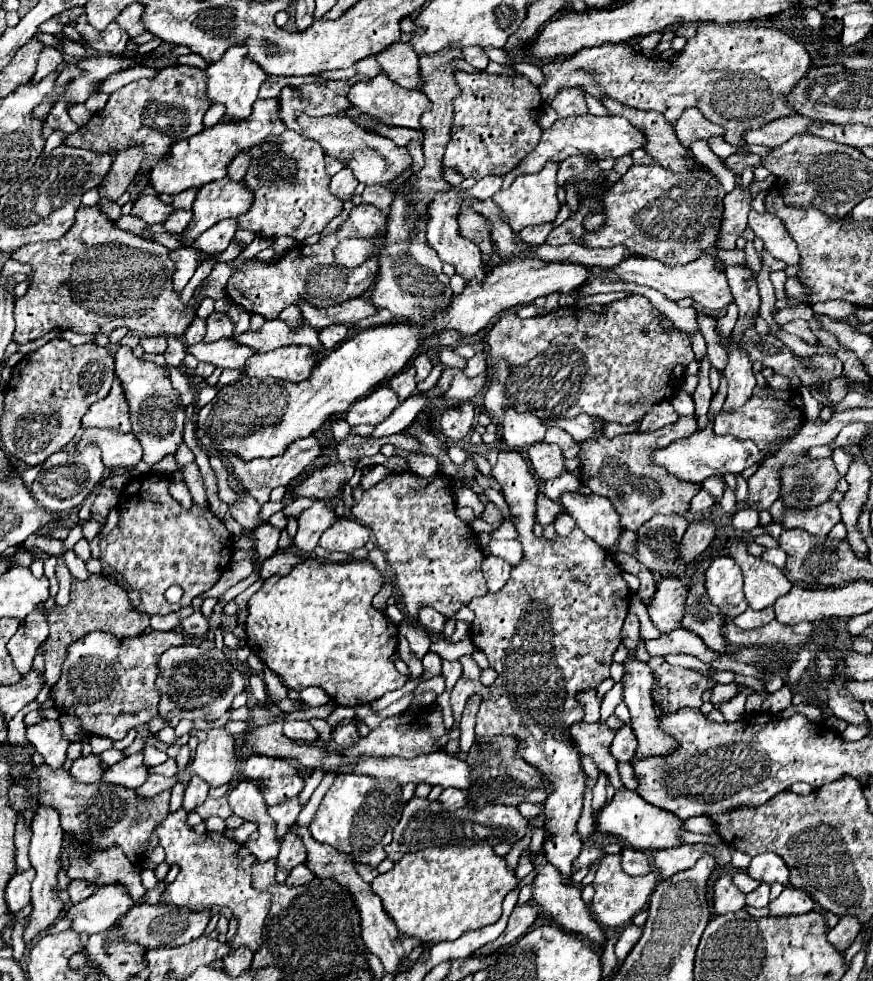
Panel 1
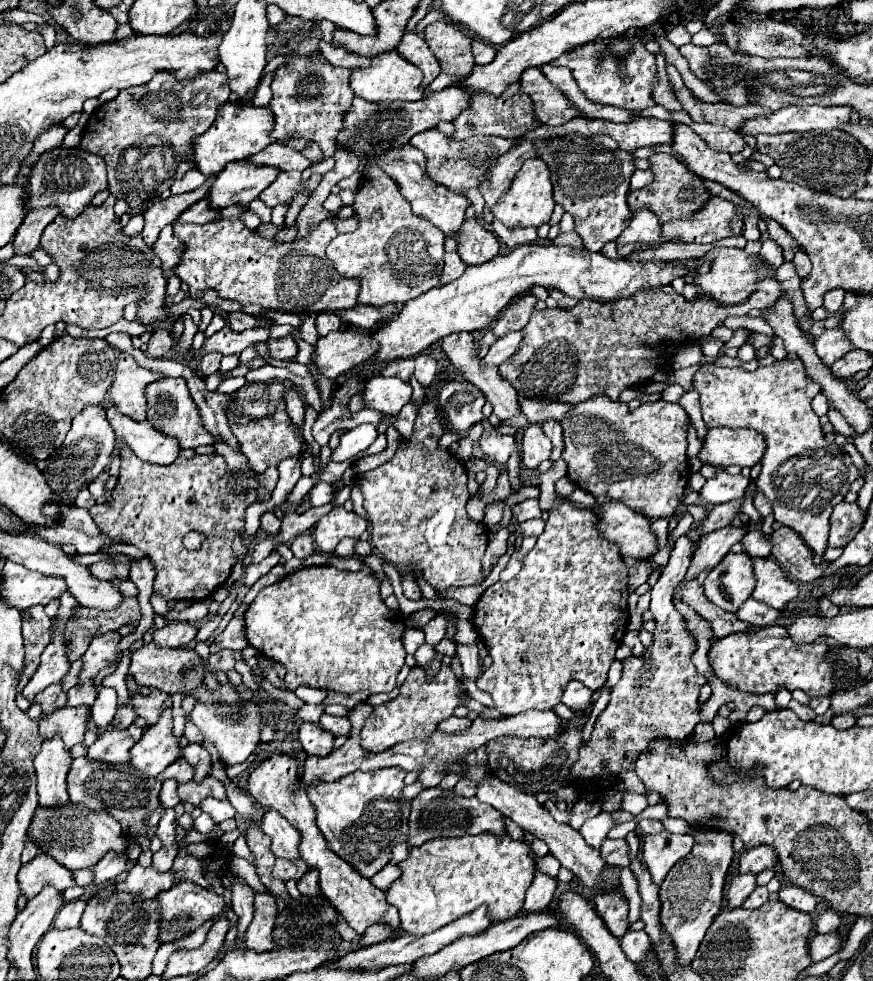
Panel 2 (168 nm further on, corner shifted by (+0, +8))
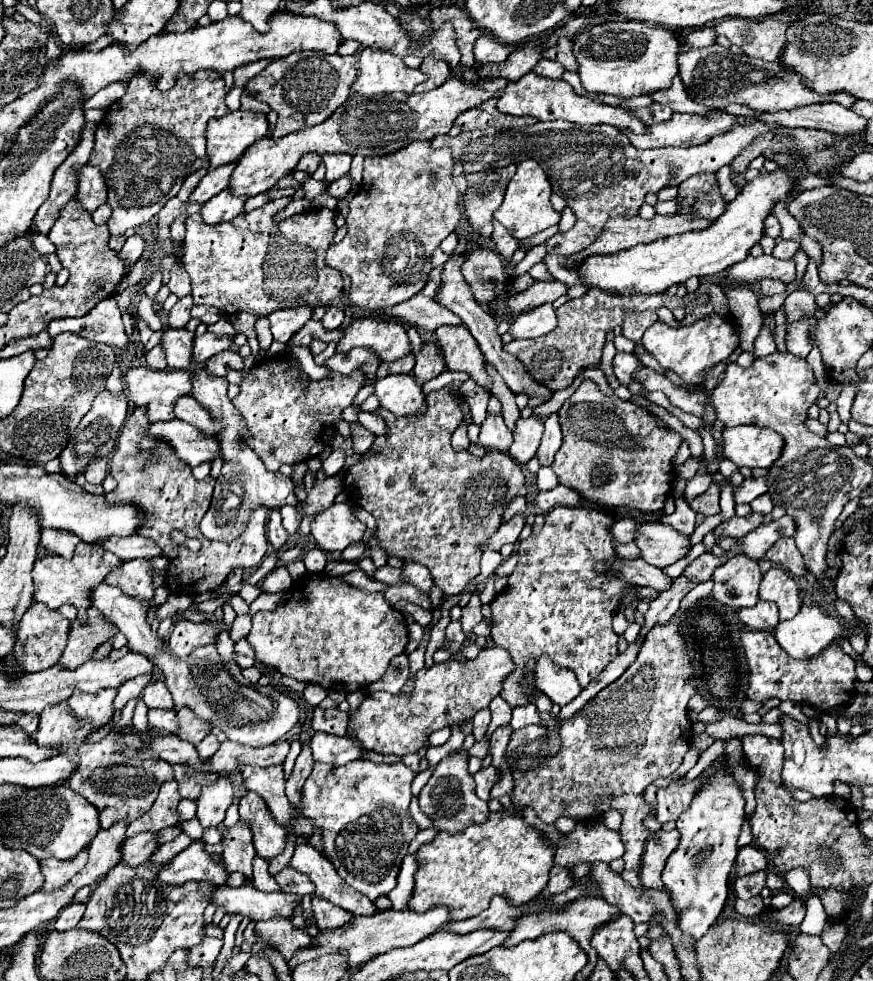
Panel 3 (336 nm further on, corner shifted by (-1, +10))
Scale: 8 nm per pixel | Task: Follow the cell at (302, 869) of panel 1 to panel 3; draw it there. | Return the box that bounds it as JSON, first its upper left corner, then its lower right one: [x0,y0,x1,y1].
[312,894,352,928]

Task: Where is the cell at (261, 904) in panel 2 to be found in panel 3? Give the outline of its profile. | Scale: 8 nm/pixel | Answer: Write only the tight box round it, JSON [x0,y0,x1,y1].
[256,918,312,960]

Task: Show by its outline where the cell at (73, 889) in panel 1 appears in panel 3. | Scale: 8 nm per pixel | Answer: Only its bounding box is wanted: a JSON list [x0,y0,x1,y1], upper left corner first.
[120,832,156,866]

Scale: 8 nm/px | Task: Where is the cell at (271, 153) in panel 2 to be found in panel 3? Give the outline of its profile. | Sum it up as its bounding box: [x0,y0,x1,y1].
[294,154,320,172]

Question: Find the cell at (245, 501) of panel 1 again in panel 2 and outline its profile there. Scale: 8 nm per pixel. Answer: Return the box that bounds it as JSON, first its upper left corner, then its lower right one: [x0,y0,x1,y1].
[261,512,281,536]

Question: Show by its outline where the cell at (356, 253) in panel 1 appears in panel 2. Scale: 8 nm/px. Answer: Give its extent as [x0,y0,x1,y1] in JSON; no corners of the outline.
[327,164,443,306]

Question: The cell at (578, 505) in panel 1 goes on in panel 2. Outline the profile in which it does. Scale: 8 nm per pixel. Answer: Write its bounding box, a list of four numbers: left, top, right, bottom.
[597,502,659,560]

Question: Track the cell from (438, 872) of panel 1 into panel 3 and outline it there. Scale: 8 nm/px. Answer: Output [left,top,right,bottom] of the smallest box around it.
[408,810,554,918]

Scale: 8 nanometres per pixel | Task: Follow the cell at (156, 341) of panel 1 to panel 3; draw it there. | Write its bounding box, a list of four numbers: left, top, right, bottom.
[146,344,168,370]

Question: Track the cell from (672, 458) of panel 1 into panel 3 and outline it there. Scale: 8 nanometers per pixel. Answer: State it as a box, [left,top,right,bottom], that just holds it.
[722,428,782,468]

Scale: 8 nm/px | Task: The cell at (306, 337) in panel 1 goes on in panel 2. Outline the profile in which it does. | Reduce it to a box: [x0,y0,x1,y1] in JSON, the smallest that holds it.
[201,326,269,354]

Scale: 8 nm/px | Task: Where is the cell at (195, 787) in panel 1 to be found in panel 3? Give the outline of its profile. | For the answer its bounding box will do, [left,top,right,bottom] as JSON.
[196,734,220,758]

